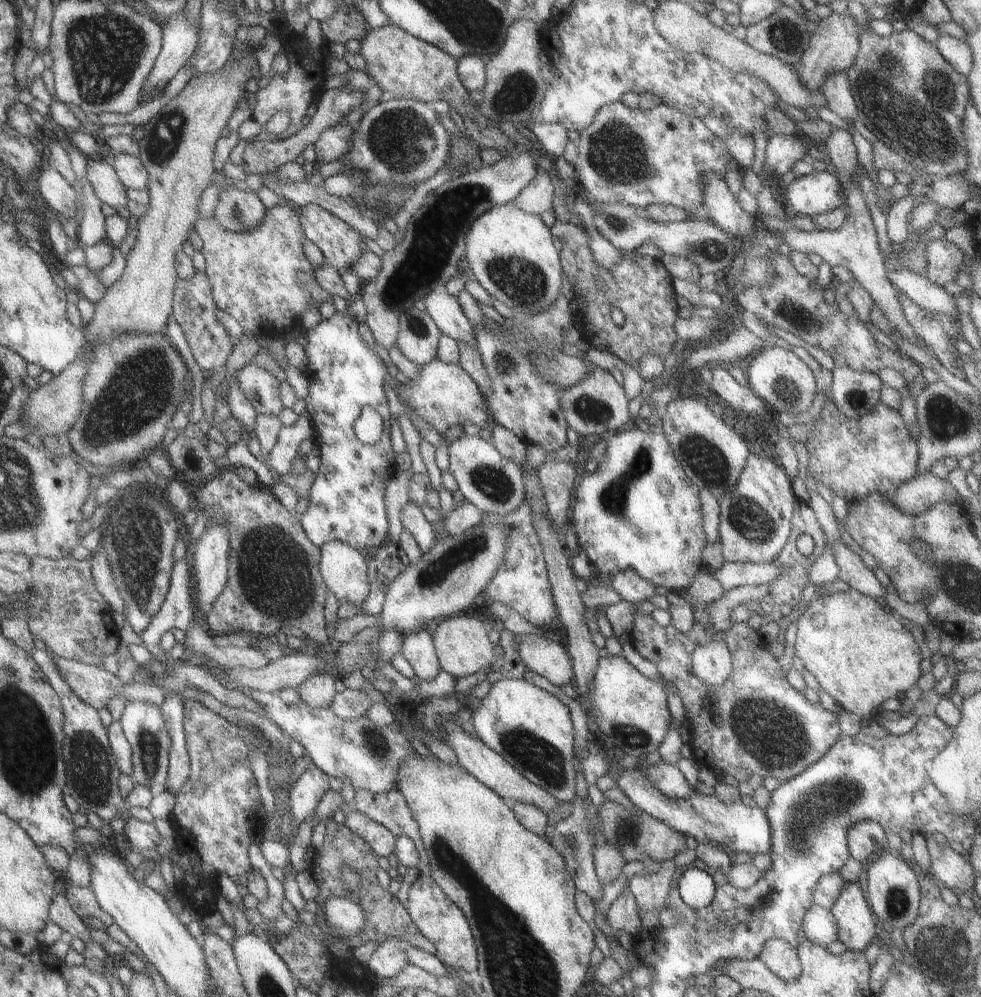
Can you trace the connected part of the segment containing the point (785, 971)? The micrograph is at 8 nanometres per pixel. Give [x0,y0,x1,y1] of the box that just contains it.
[757,938,800,981]

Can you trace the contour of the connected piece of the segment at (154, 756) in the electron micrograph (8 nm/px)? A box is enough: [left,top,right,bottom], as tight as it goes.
[118,701,170,796]

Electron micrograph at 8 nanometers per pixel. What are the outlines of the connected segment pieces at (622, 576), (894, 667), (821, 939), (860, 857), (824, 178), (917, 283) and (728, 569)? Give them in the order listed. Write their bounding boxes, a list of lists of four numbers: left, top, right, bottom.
[[610,571,655,604],[793,587,921,719],[800,905,836,947],[847,821,885,866],[783,171,844,216],[886,266,960,328],[711,560,780,590]]

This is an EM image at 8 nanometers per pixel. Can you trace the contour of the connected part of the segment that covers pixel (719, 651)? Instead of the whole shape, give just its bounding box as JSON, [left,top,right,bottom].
[690,639,731,687]

